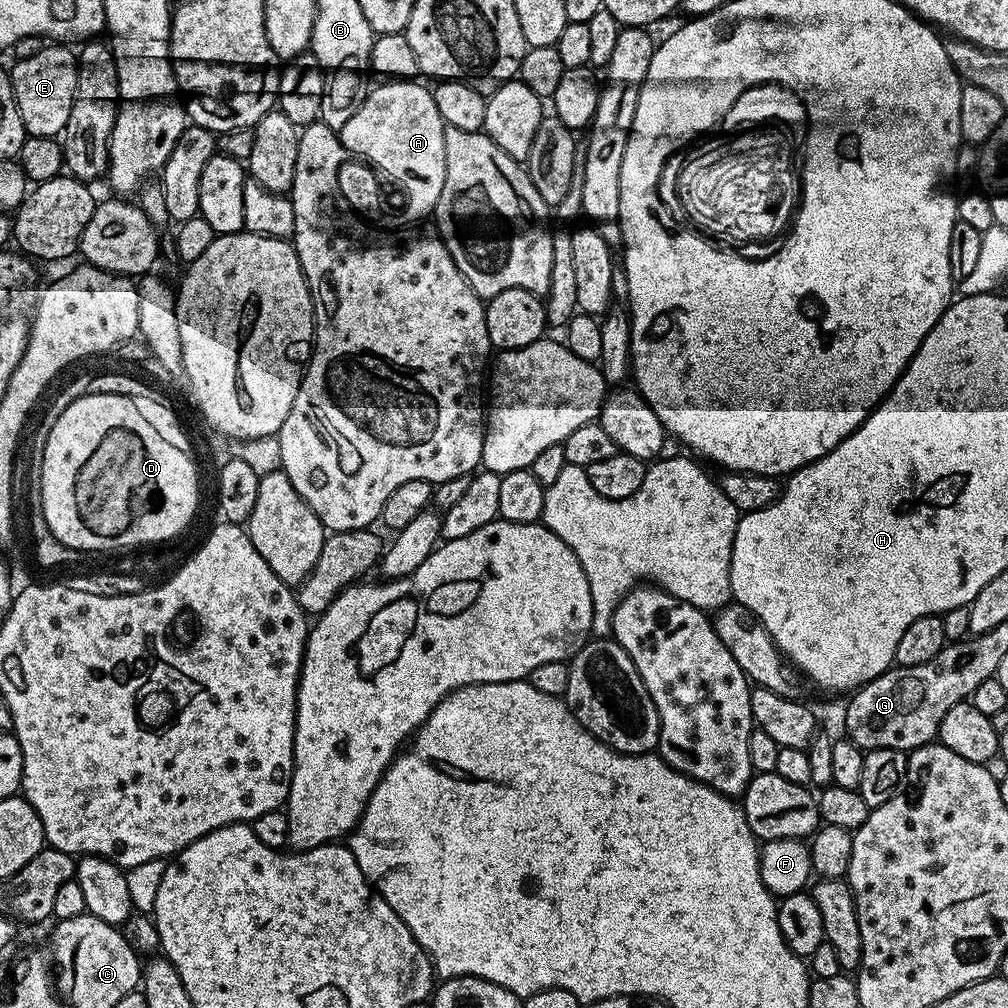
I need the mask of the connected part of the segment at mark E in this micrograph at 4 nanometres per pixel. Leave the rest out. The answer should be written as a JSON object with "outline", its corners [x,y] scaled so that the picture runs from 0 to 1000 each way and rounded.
{"outline":[[[45,46],[32,58],[17,60],[11,64],[12,88],[22,113],[28,135],[59,136],[69,117],[69,105],[75,92],[75,61],[67,46]]]}

